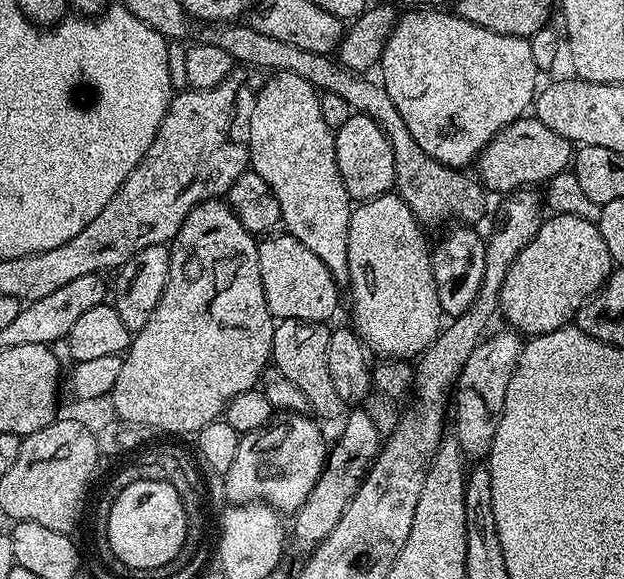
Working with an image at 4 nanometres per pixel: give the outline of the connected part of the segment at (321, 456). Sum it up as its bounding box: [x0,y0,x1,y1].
[221,412,329,514]

